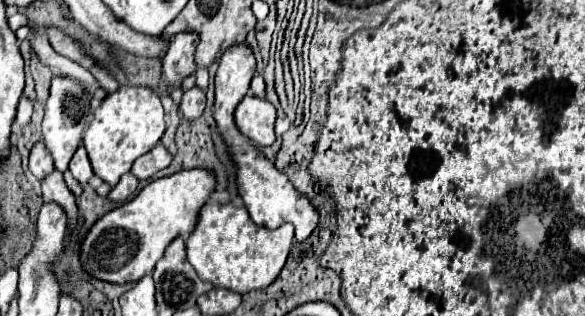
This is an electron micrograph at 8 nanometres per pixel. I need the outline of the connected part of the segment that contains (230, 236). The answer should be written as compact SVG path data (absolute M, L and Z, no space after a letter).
M205 204L199 210L197 224L195 224L193 232L185 238L187 260L197 270L199 278L205 282L211 282L215 288L227 288L227 290L233 290L239 294L267 288L279 276L279 272L287 260L291 242L293 242L293 224L285 222L275 230L261 228L251 220L251 216L247 214L247 210L243 206L237 208L233 204Z

